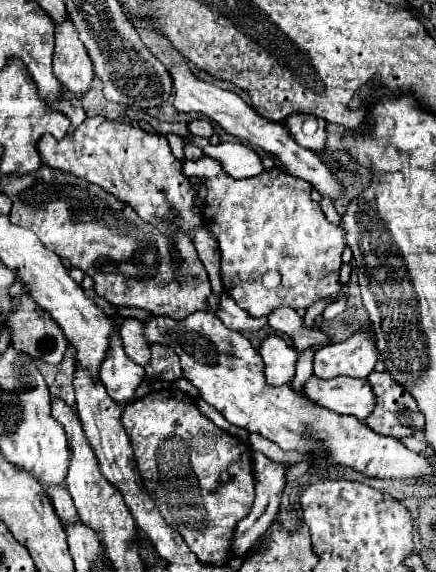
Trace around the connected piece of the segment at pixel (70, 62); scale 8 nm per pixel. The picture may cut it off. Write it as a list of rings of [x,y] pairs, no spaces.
[[[65,18],[55,30],[53,72],[73,98],[81,98],[91,86],[93,62],[85,44],[79,40],[77,28],[71,24],[71,18]]]

